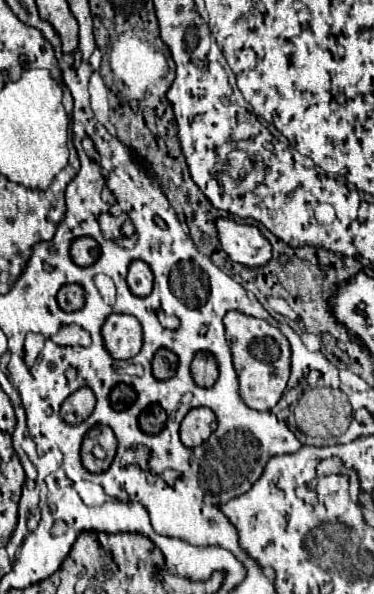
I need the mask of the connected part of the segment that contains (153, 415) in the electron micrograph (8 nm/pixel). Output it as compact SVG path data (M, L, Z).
M153 404L153 406L149 406L149 408L143 410L143 414L139 416L139 422L141 422L141 428L143 428L145 432L155 434L155 432L157 432L157 422L161 424L161 420L163 420L163 426L165 426L165 418L167 418L165 410L163 410L161 406Z

